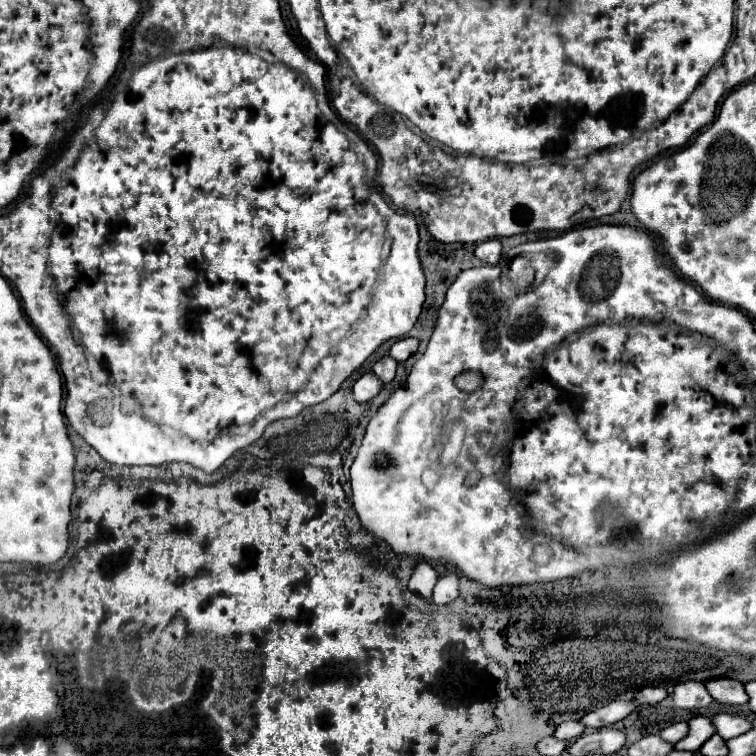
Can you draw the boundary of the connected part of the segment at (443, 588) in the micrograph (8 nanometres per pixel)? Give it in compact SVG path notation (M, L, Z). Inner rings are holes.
M446 574L438 580L434 594L432 594L432 602L434 604L450 604L452 600L456 600L458 596L458 576L456 574Z

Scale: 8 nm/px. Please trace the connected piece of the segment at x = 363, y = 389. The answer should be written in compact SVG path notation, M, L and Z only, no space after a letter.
M366 372L360 376L360 380L354 384L354 398L358 402L372 400L382 390L382 380L376 378L374 372Z

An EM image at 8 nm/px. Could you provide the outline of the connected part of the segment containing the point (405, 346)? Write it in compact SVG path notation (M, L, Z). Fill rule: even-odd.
M402 338L402 340L396 340L394 346L390 348L390 356L398 362L404 362L408 360L416 350L418 350L418 338Z

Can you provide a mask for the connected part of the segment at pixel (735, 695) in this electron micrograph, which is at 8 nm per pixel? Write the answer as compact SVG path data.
M712 678L706 682L706 688L710 692L710 696L720 702L720 704L732 704L732 706L740 706L748 702L748 694L744 690L744 684L740 680L732 680L732 678Z

